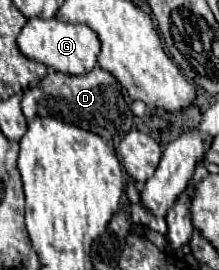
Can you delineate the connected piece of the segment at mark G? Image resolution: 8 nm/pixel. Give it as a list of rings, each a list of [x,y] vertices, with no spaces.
[[[36,16],[24,24],[24,28],[18,36],[18,48],[22,50],[24,56],[50,66],[56,72],[80,76],[80,74],[90,72],[98,64],[100,40],[98,40],[96,32],[84,24],[70,24],[60,18],[44,20],[44,18]]]

